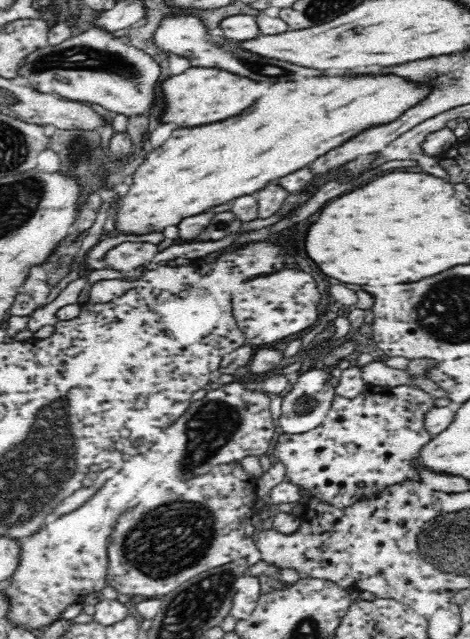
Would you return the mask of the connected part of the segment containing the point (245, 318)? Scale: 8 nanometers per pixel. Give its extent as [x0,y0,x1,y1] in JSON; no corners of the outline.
[232,269,321,345]

